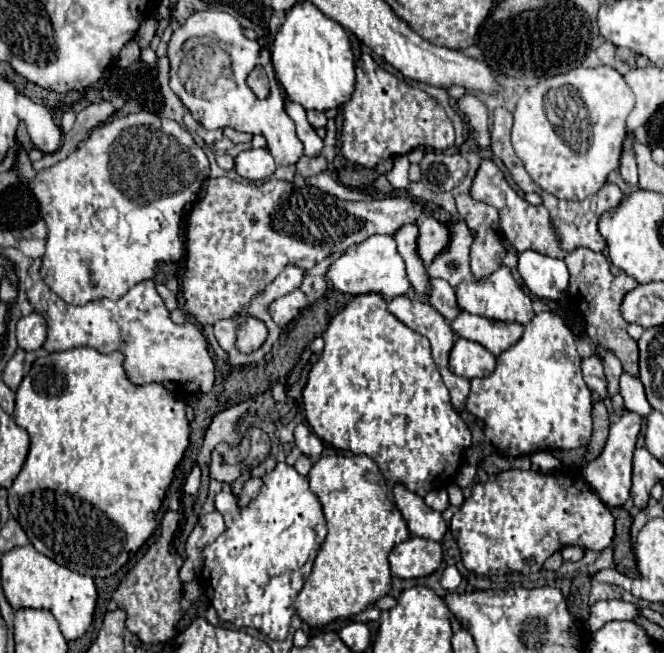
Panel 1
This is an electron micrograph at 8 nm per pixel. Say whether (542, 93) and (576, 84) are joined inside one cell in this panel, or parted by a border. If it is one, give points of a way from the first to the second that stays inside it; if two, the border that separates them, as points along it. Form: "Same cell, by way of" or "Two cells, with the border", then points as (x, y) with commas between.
Same cell, by way of (543, 88), (568, 78)

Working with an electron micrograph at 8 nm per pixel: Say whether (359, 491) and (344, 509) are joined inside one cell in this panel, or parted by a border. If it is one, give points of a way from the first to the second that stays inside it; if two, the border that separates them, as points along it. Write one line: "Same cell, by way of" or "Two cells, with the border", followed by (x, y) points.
Same cell, by way of (350, 502), (341, 508)

